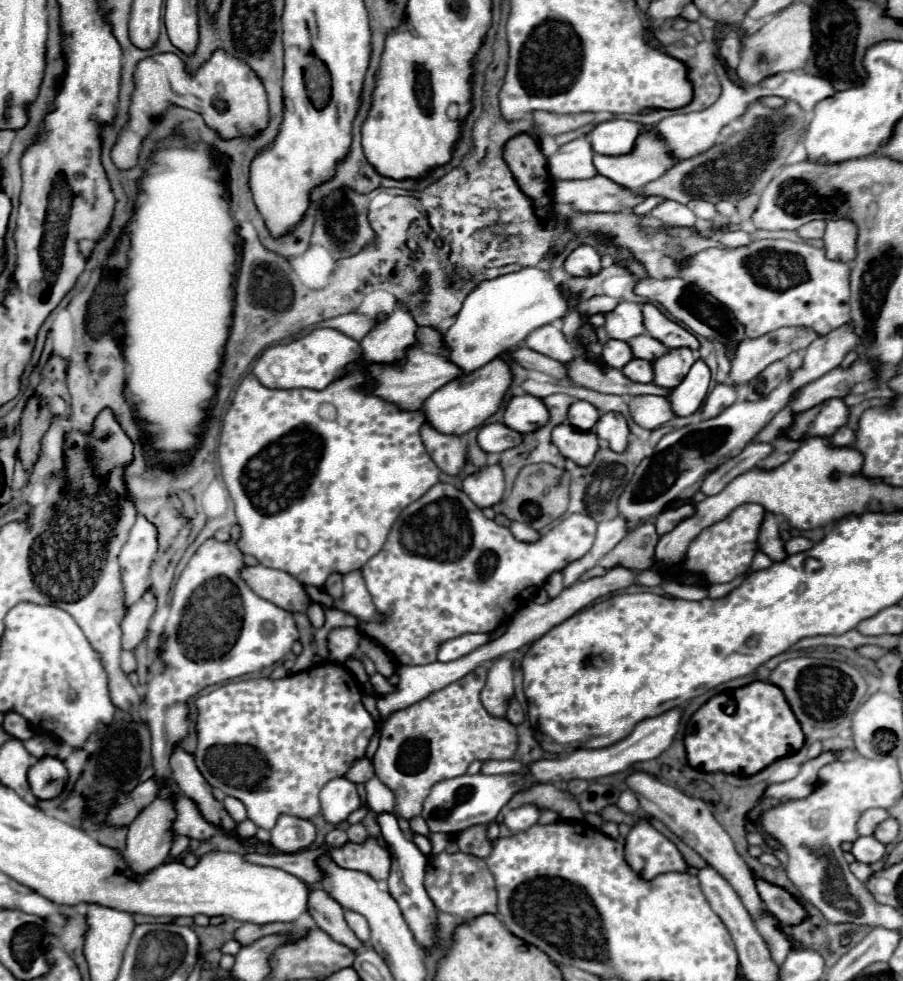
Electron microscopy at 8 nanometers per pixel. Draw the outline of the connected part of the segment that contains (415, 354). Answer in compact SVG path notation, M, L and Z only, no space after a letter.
M412 346L402 366L370 366L370 374L378 382L378 386L374 388L376 396L392 404L398 404L402 410L420 410L426 398L434 394L438 388L458 378L460 370L444 354L424 354L418 346Z

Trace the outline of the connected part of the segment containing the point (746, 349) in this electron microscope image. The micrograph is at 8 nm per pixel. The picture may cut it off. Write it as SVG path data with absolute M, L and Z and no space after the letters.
M792 326L792 328L780 328L772 334L764 334L760 338L742 340L732 360L732 370L730 370L732 384L740 386L744 382L750 382L766 366L786 358L792 352L808 348L810 342L816 338L818 334L812 328Z

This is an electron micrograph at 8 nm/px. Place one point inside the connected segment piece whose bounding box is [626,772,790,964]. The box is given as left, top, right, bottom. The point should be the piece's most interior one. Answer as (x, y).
(691, 820)

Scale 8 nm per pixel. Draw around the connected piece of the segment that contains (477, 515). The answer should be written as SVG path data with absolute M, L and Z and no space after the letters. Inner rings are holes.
M438 482L420 500L402 510L384 548L364 564L362 578L376 610L384 616L384 620L360 622L358 630L384 646L394 656L398 666L434 662L446 640L462 634L490 634L500 624L508 622L516 608L530 600L554 570L562 570L570 562L582 558L592 548L594 538L596 522L582 514L570 514L550 532L542 534L538 542L518 542L508 528L488 520L462 490L452 484Z

